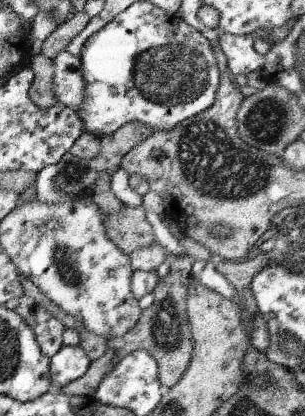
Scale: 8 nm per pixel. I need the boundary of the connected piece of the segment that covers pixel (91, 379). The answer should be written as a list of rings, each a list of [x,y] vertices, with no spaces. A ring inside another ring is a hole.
[[[171,253],[167,256],[166,264],[170,272],[160,278],[153,289],[154,302],[141,311],[138,321],[120,337],[111,337],[107,340],[107,350],[98,361],[91,360],[88,371],[77,380],[65,385],[59,391],[71,396],[92,396],[102,383],[102,375],[110,373],[128,354],[136,350],[146,350],[156,360],[161,385],[171,388],[176,385],[186,368],[190,365],[194,347],[189,317],[187,316],[187,291],[192,281],[191,267],[194,260],[188,255],[176,259]]]

